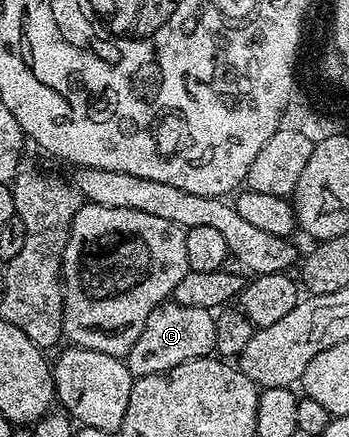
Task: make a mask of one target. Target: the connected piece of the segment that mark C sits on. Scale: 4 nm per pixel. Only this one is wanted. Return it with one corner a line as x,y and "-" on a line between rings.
165,300
150,312
146,320
146,328
142,328
142,336
134,340
134,348
130,348
126,359
129,372
136,378
151,374
166,374
170,368
178,368
178,364
186,364
186,360
209,357
216,348
216,314
206,308
178,304
175,300

